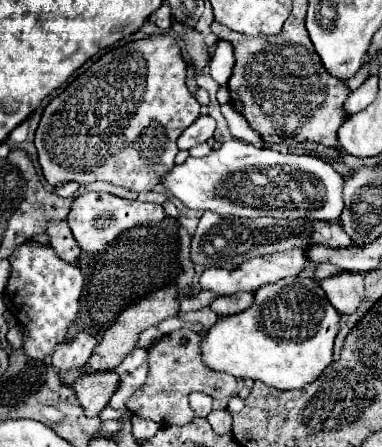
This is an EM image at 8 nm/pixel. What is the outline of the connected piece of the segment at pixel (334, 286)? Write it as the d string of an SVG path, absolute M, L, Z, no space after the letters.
M340 272L336 276L320 280L322 290L326 292L330 304L340 314L350 314L358 308L364 298L364 282L358 272Z

